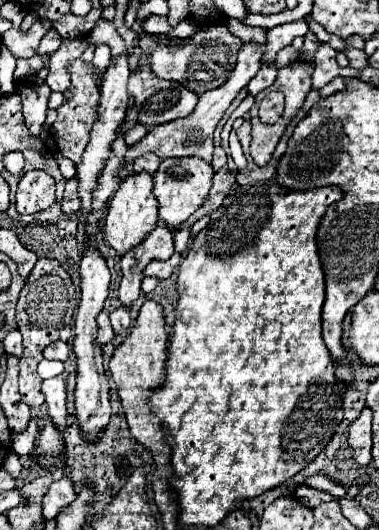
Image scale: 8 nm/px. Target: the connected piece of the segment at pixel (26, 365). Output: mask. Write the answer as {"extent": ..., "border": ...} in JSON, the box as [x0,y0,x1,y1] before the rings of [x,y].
{"extent":[17,256,79,408],"border":[[[41,256],[33,266],[29,278],[17,300],[17,328],[23,334],[23,356],[19,358],[19,394],[25,404],[37,408],[45,402],[41,392],[41,378],[37,374],[37,364],[43,358],[43,346],[59,340],[59,332],[63,326],[73,322],[73,314],[79,306],[77,288],[69,276],[69,272],[53,258]]]}

